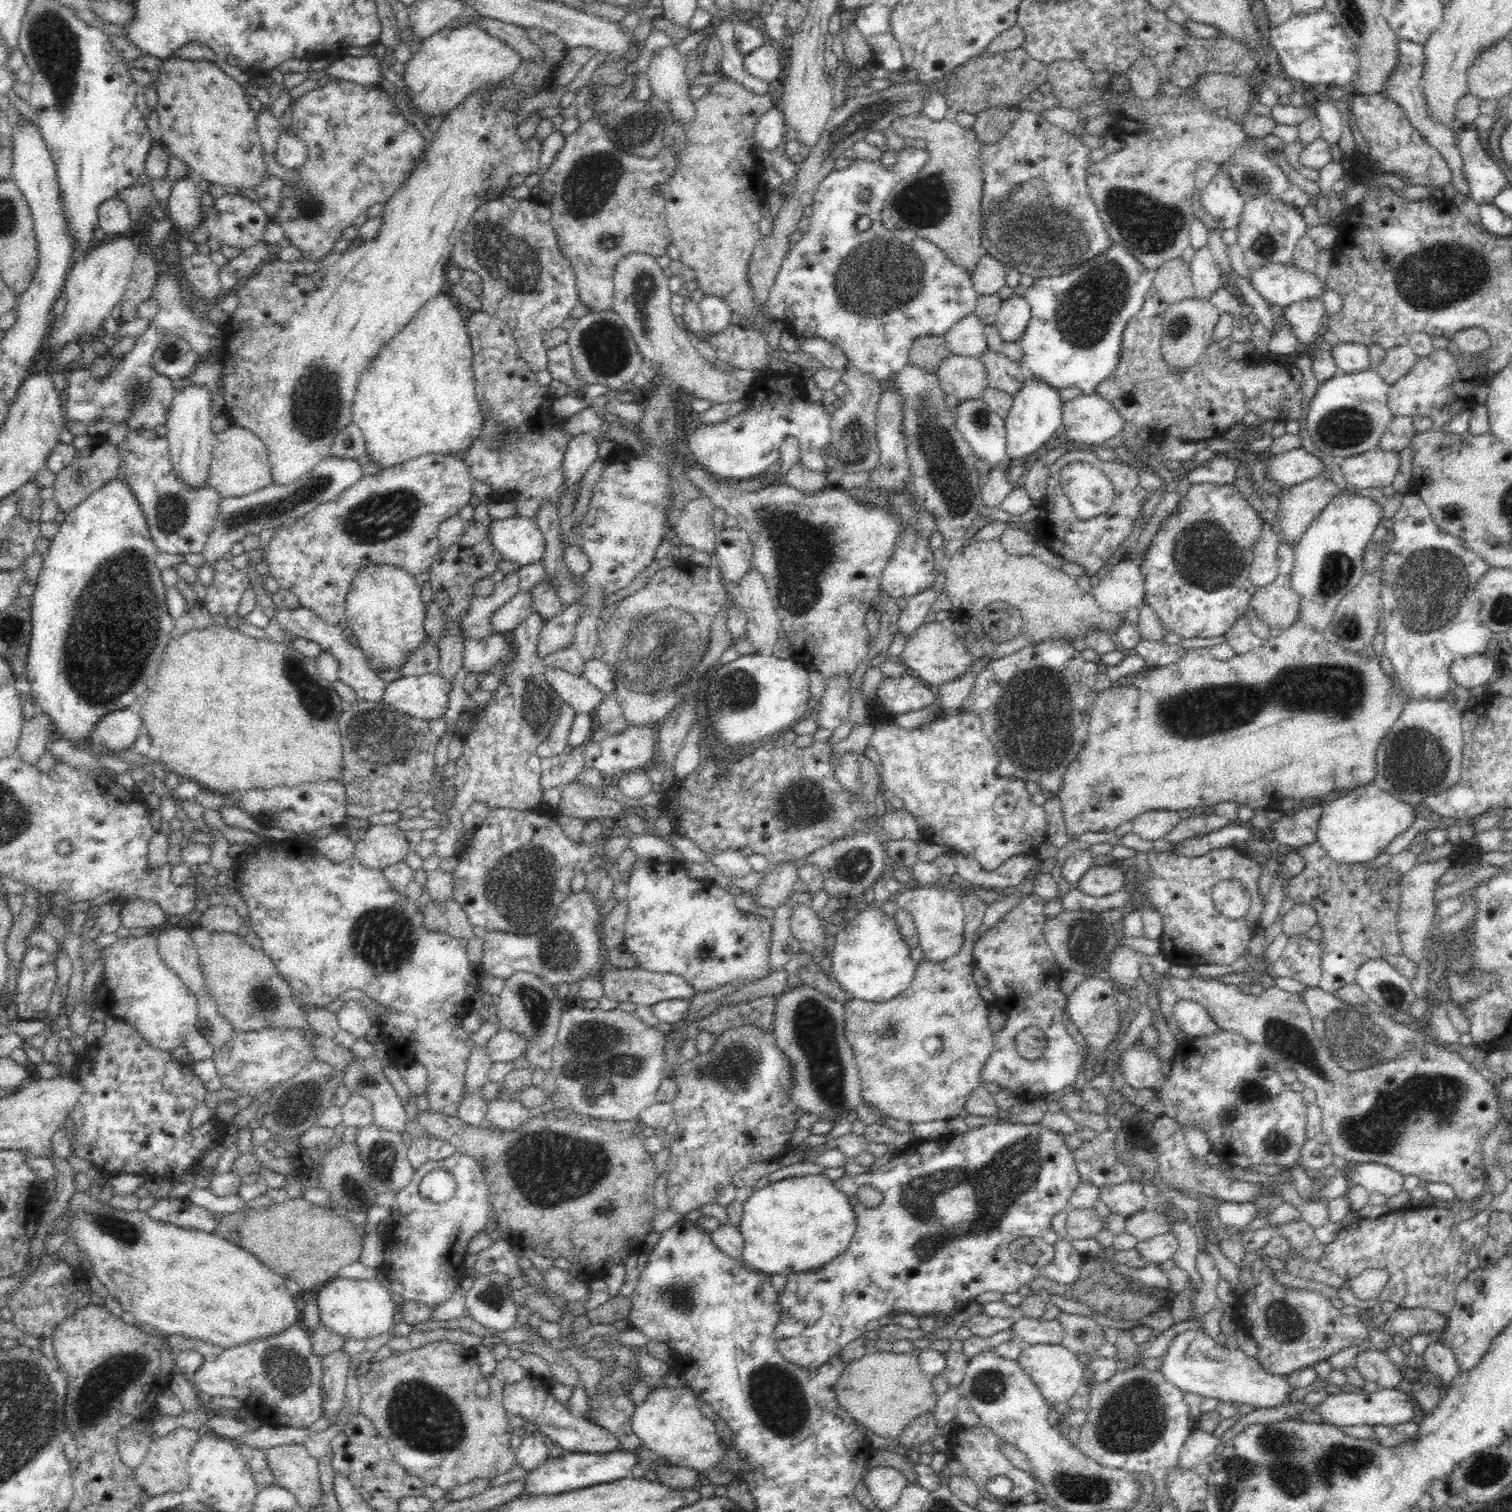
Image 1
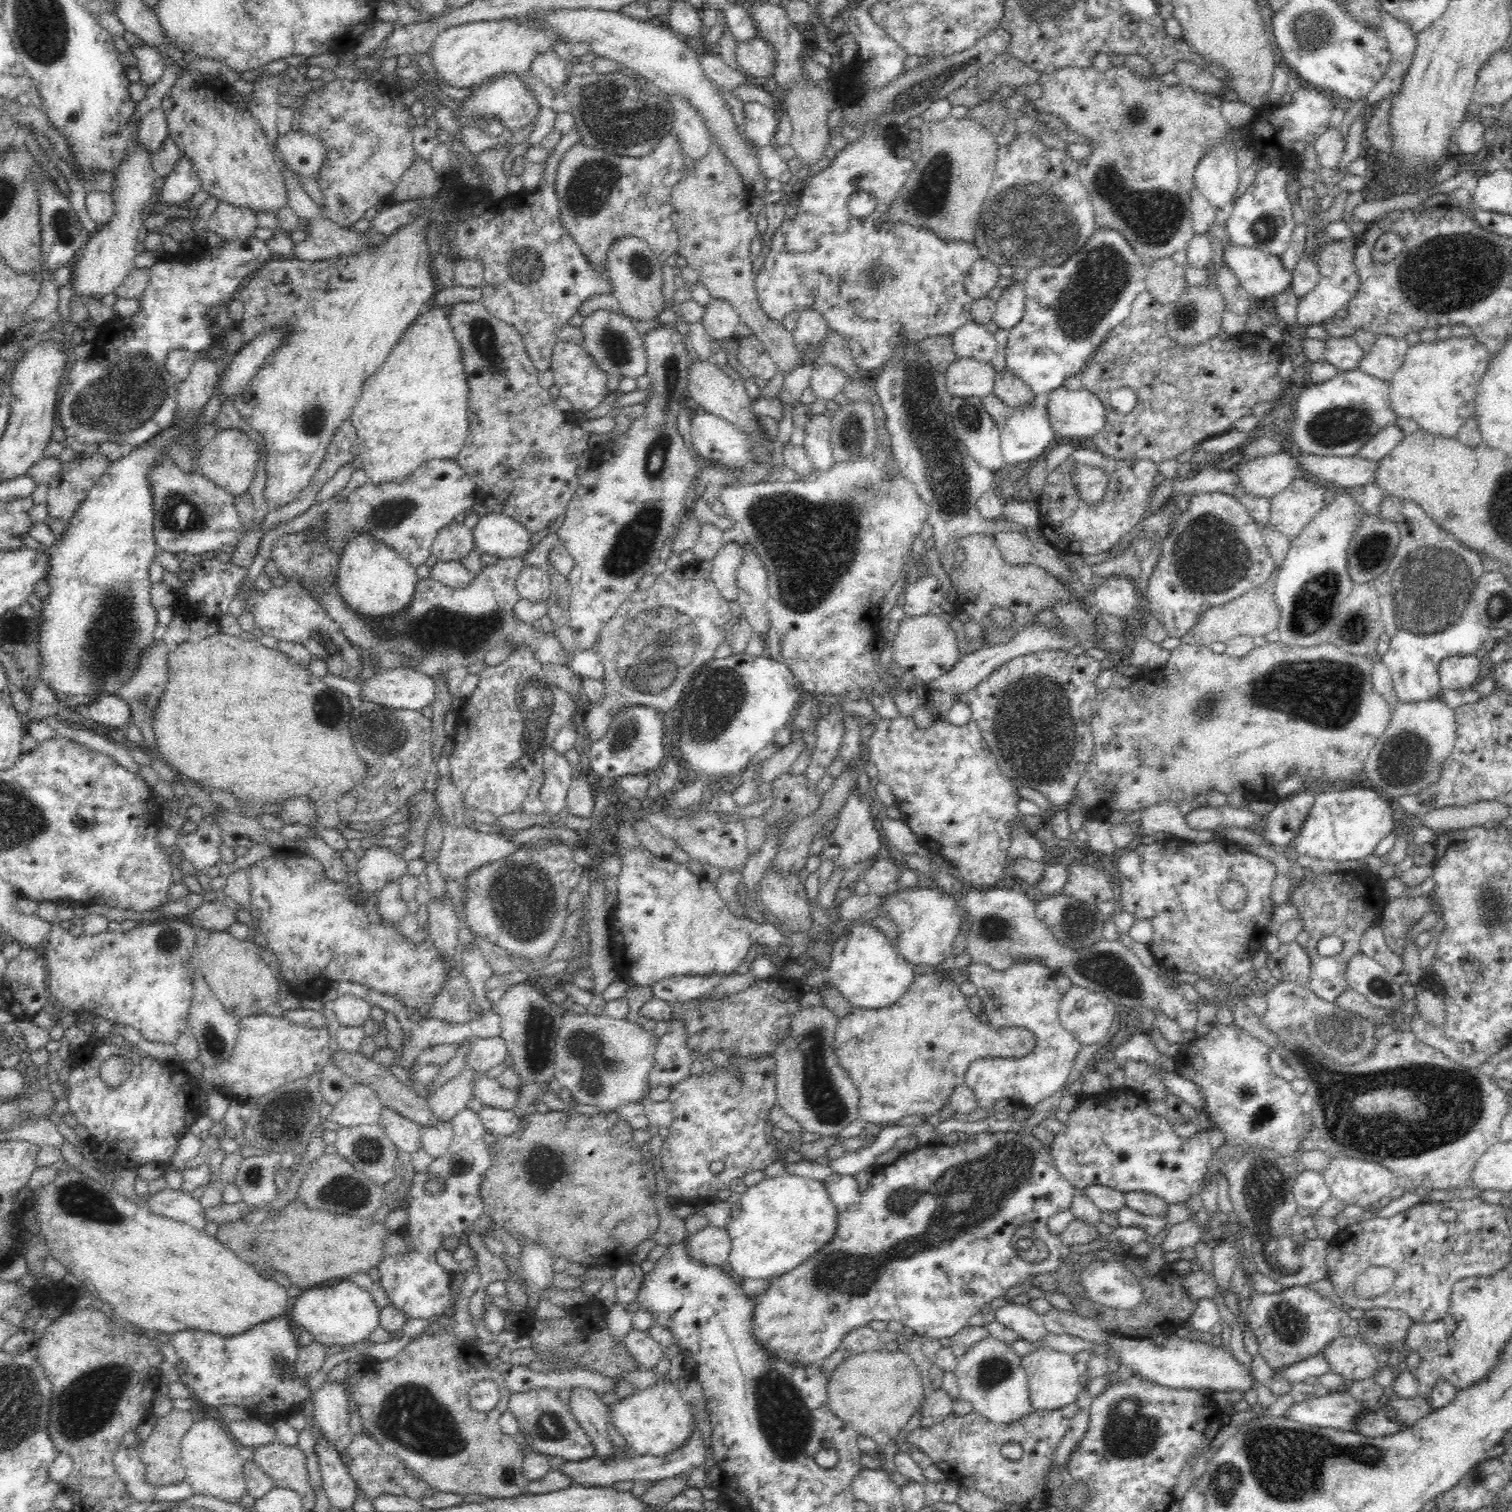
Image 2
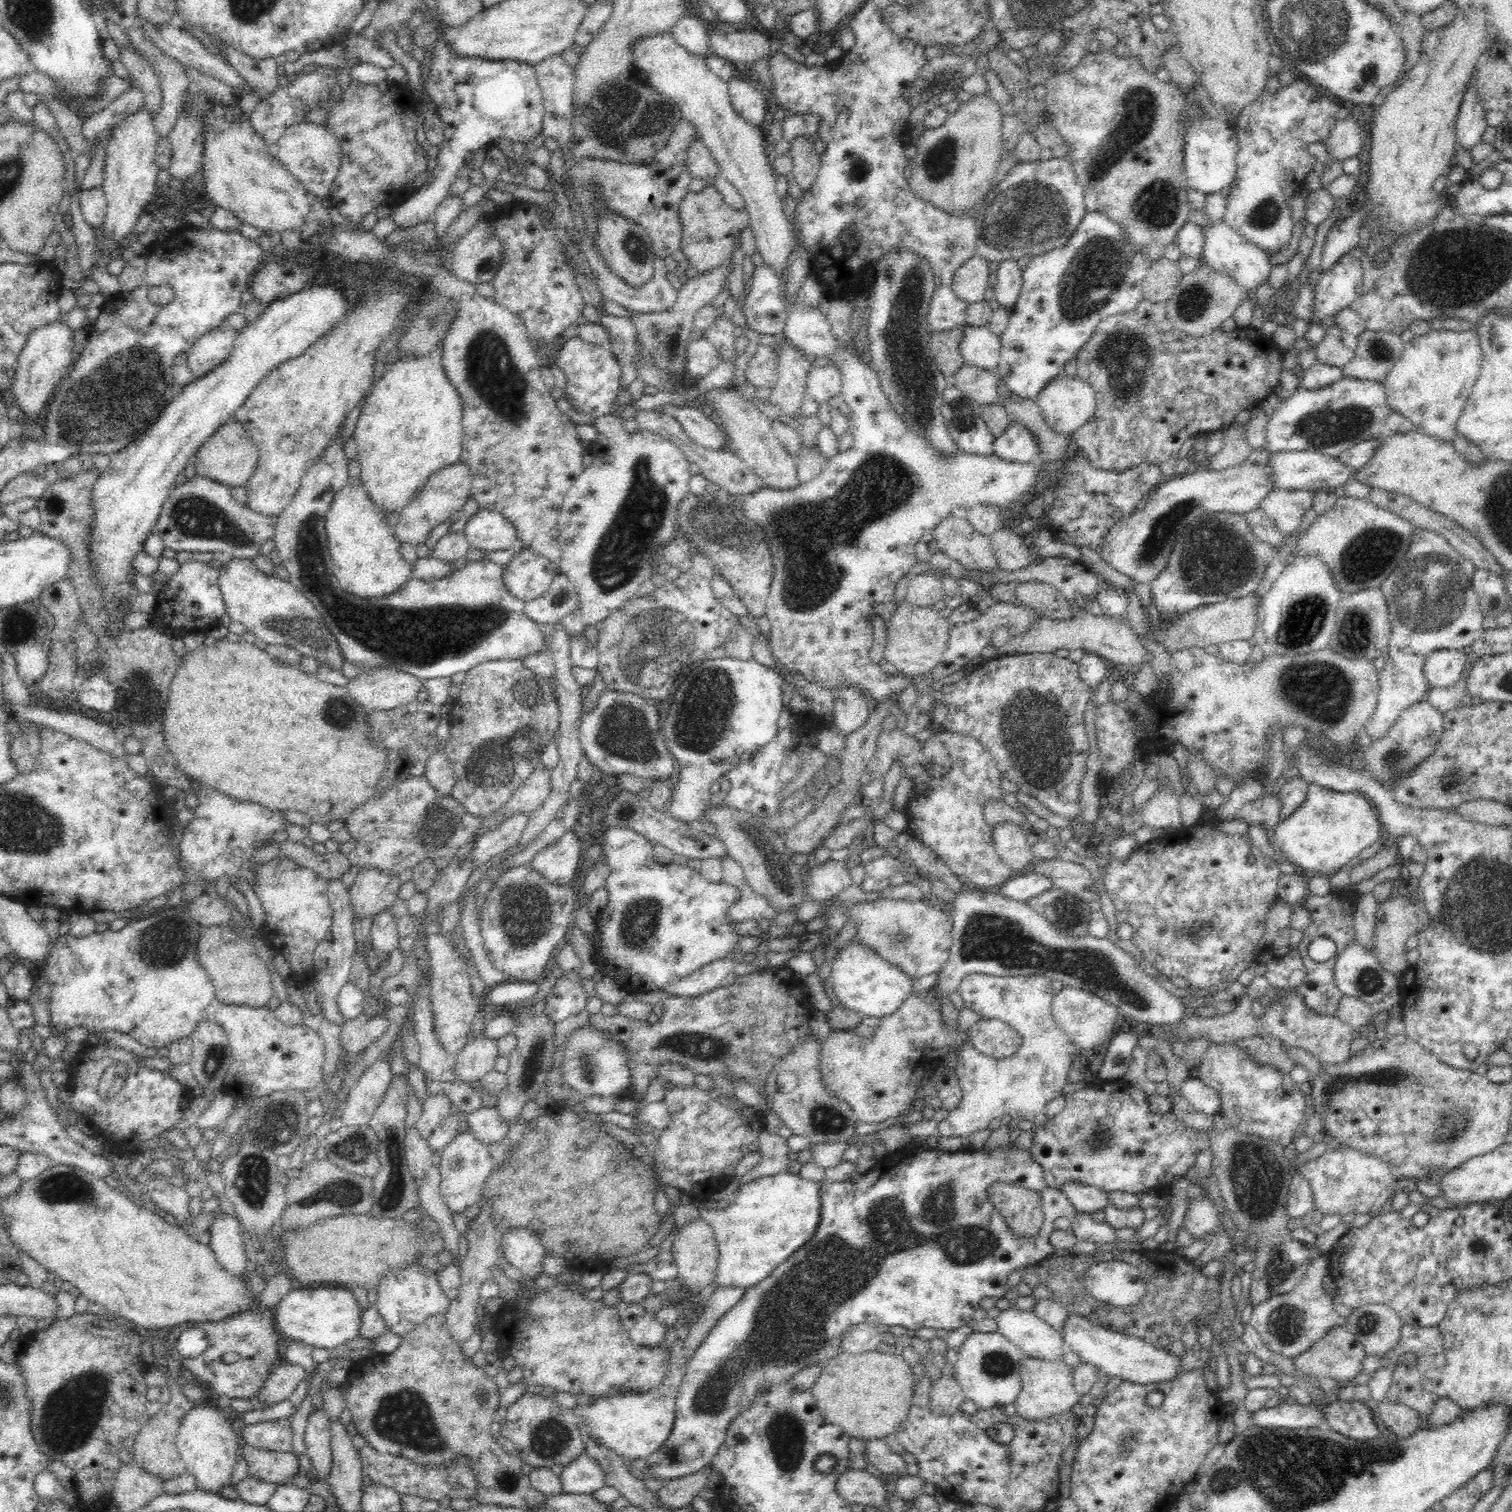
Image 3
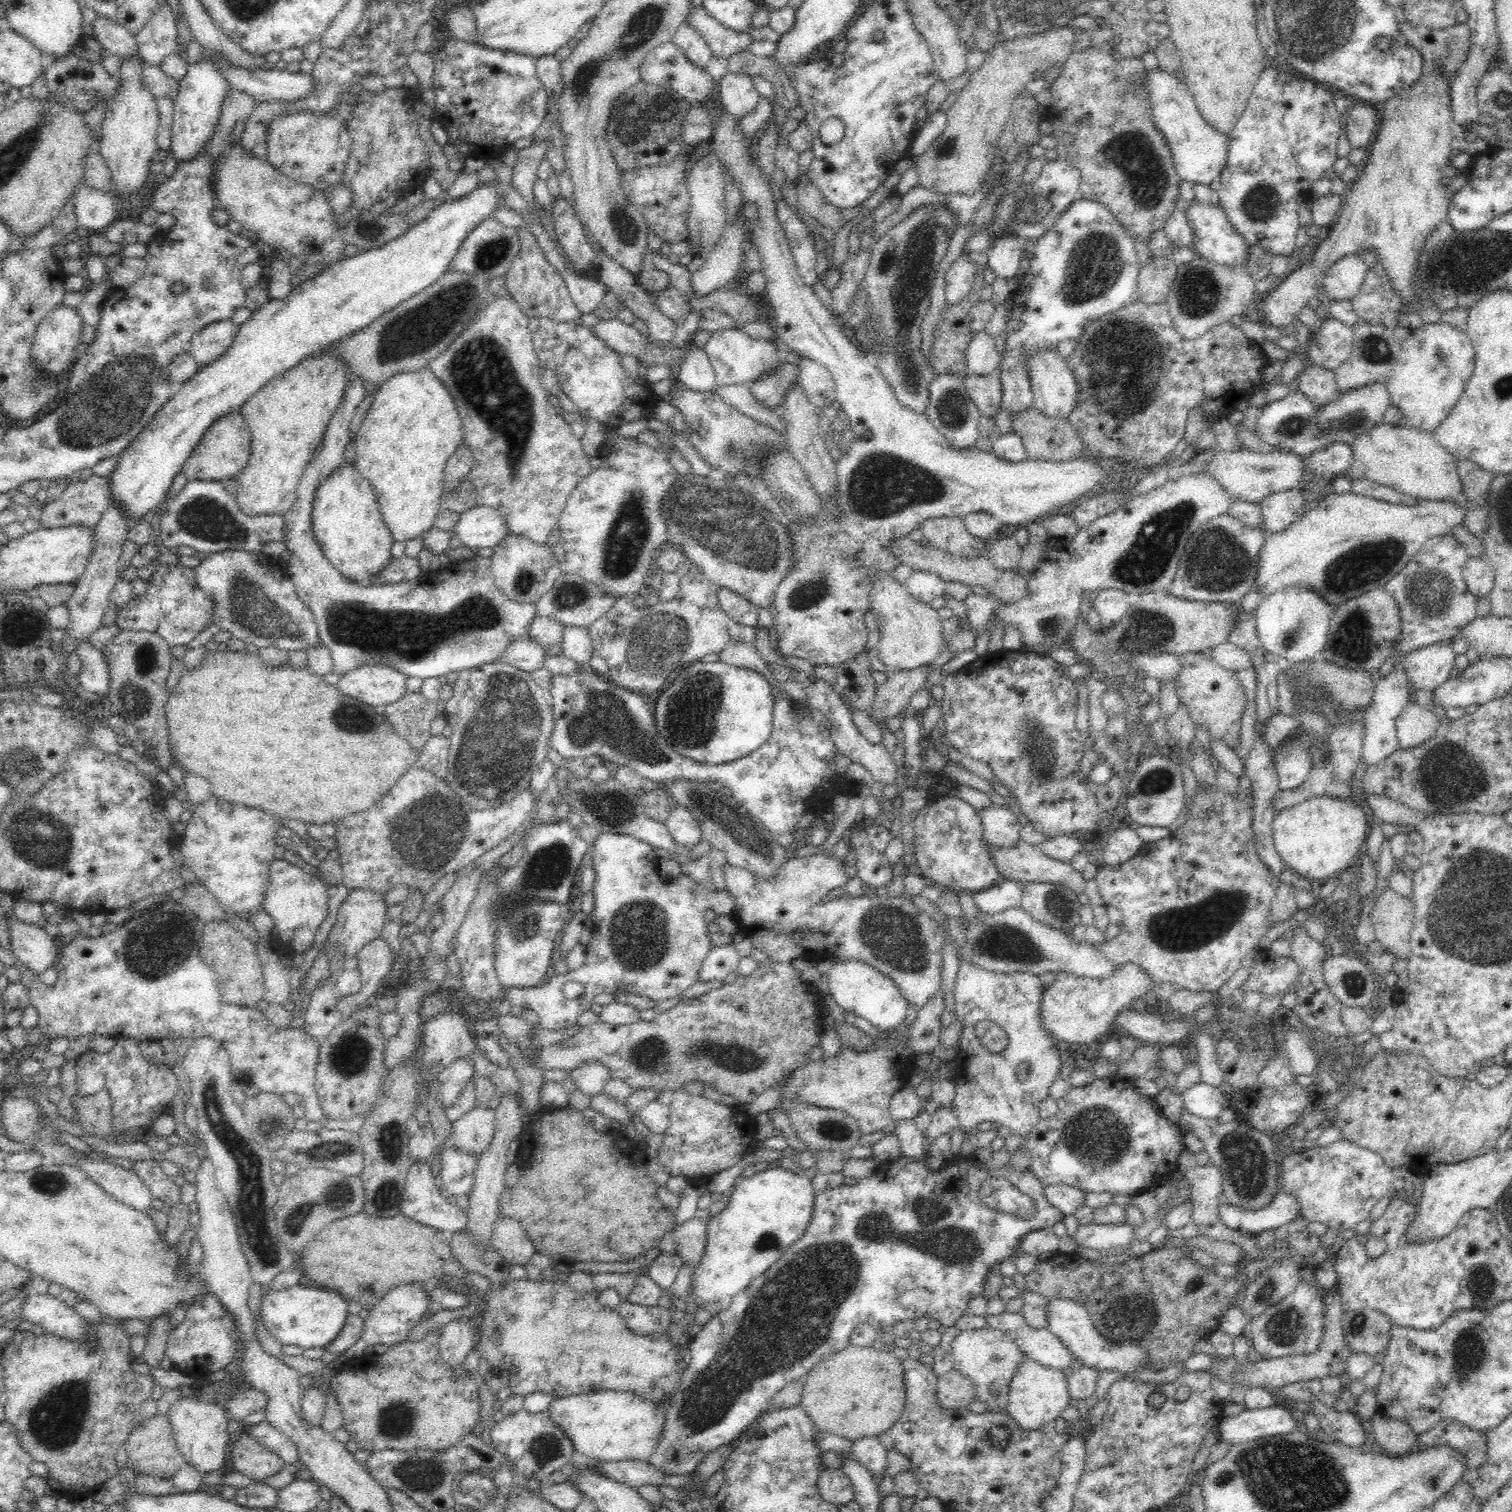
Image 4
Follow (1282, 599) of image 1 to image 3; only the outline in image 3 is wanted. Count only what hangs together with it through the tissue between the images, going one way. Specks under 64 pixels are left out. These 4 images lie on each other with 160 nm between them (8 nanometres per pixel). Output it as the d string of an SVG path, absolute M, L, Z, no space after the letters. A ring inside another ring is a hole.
M1248 595L1242 598L1228 599L1214 604L1198 606L1184 612L1176 618L1168 618L1166 622L1161 620L1157 608L1150 605L1142 606L1142 615L1144 615L1144 635L1156 643L1160 643L1168 652L1184 650L1192 647L1207 647L1208 645L1217 645L1221 642L1230 642L1231 640L1247 640L1254 634L1256 628L1256 611L1260 616L1260 599L1254 595Z

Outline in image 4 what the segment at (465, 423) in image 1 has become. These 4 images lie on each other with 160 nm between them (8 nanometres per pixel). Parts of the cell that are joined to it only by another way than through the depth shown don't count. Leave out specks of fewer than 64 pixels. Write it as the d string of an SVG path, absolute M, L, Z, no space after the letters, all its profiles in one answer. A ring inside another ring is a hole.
M429 367L396 373L377 389L378 394L366 410L368 414L355 437L356 459L353 464L372 485L383 522L393 540L404 543L434 527L443 502L446 464L463 442L463 423L452 396Z

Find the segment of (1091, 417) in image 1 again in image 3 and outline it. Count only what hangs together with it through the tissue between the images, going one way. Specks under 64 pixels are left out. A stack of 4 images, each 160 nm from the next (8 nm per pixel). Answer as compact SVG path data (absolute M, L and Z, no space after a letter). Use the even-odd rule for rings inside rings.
M1065 372L1052 378L1034 400L1054 433L1068 436L1080 429L1096 409L1095 392L1088 383L1077 376L1069 378Z

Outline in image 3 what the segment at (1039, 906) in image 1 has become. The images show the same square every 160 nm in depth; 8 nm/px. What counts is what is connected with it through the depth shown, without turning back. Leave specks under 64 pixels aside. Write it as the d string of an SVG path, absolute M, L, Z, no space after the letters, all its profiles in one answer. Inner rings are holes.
M981 972L967 974L960 980L956 992L962 997L964 1008L976 1012L982 1021L999 1019L1008 1024L1020 1035L1020 1046L1014 1054L1006 1058L993 1059L984 1056L970 1040L962 1044L962 1048L957 1053L958 1060L955 1068L962 1089L962 1098L958 1106L950 1109L948 1115L936 1126L936 1132L942 1141L950 1136L964 1139L969 1134L985 1130L988 1123L996 1118L1032 1121L1036 1114L1043 1112L1046 1102L1061 1094L1062 1086L1066 1084L1068 1078L1068 1070L1072 1067L1072 1054L1077 1048L1052 1017L1051 1005L1055 992L1050 983L1051 980L1042 975L994 976L994 974Z

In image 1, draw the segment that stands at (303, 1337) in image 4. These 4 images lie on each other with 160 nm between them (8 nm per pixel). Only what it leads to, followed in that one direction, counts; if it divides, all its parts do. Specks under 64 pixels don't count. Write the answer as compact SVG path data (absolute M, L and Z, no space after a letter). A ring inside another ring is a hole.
M337 1276L318 1288L314 1301L318 1307L320 1323L345 1339L357 1338L366 1341L391 1330L394 1324L397 1305L392 1301L392 1292L375 1278L358 1280Z

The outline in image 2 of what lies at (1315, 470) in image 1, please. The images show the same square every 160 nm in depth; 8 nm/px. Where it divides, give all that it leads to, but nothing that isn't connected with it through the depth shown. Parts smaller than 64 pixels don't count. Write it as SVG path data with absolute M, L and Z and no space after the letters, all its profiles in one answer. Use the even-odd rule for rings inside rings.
M1290 449L1246 460L1234 468L1230 467L1238 477L1236 485L1242 485L1244 491L1256 497L1267 499L1286 488L1296 478L1298 468Z

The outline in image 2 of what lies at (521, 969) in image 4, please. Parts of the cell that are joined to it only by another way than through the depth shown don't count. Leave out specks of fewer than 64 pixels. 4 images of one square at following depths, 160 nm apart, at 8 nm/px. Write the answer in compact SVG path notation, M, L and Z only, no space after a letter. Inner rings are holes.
M559 840L546 849L520 848L506 858L490 863L472 874L463 882L466 891L466 923L480 937L492 942L495 947L512 958L524 962L549 960L550 953L561 943L568 915L568 900L573 889L578 887L584 867L572 859L572 849Z

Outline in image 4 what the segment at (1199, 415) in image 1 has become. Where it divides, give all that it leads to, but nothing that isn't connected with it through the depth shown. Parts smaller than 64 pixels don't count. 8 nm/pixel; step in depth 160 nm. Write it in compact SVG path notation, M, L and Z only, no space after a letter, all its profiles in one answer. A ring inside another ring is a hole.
M1140 300L1126 304L1122 308L1102 316L1098 320L1092 320L1084 326L1082 336L1078 338L1074 351L1066 358L1067 365L1071 367L1079 392L1077 392L1077 408L1067 417L1070 425L1078 431L1080 438L1084 439L1084 445L1088 447L1089 456L1094 460L1106 460L1106 458L1116 458L1118 464L1122 462L1124 466L1130 466L1132 470L1143 470L1148 472L1159 465L1164 465L1171 461L1169 455L1175 450L1178 443L1185 436L1186 421L1188 412L1194 406L1200 406L1202 415L1208 417L1224 417L1227 413L1239 412L1248 398L1254 391L1260 388L1262 376L1269 366L1269 361L1262 355L1258 346L1257 338L1253 339L1244 335L1240 327L1234 327L1230 321L1213 326L1204 333L1202 337L1191 340L1185 339L1174 327L1173 320L1169 313L1169 306L1166 301L1155 305L1149 305Z

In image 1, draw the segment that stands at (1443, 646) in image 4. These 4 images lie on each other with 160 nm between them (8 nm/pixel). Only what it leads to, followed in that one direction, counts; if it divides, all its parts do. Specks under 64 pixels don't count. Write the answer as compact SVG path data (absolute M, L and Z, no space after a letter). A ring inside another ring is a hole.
M1474 654L1452 660L1449 667L1451 681L1464 688L1484 687L1491 683L1495 669L1500 666L1498 655Z

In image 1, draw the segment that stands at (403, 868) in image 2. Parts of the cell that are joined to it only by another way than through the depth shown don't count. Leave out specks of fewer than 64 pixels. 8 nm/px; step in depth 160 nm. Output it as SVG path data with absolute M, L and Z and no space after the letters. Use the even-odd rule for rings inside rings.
M375 825L368 828L355 844L353 857L369 870L380 870L405 860L412 844L396 825Z

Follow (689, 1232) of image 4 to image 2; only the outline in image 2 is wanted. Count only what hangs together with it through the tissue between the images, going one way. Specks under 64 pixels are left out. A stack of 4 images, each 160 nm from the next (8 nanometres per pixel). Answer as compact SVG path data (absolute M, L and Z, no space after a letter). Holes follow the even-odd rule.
M710 1225L695 1234L688 1233L683 1244L688 1257L704 1266L723 1268L730 1254L730 1237L726 1229Z

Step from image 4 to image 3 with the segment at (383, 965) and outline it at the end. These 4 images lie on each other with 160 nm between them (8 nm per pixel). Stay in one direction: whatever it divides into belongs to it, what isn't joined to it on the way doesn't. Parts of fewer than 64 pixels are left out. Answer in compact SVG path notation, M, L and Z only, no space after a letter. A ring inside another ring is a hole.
M389 910L380 912L373 918L371 928L371 944L379 960L388 961L393 950L397 948L399 939L397 922L392 918Z

